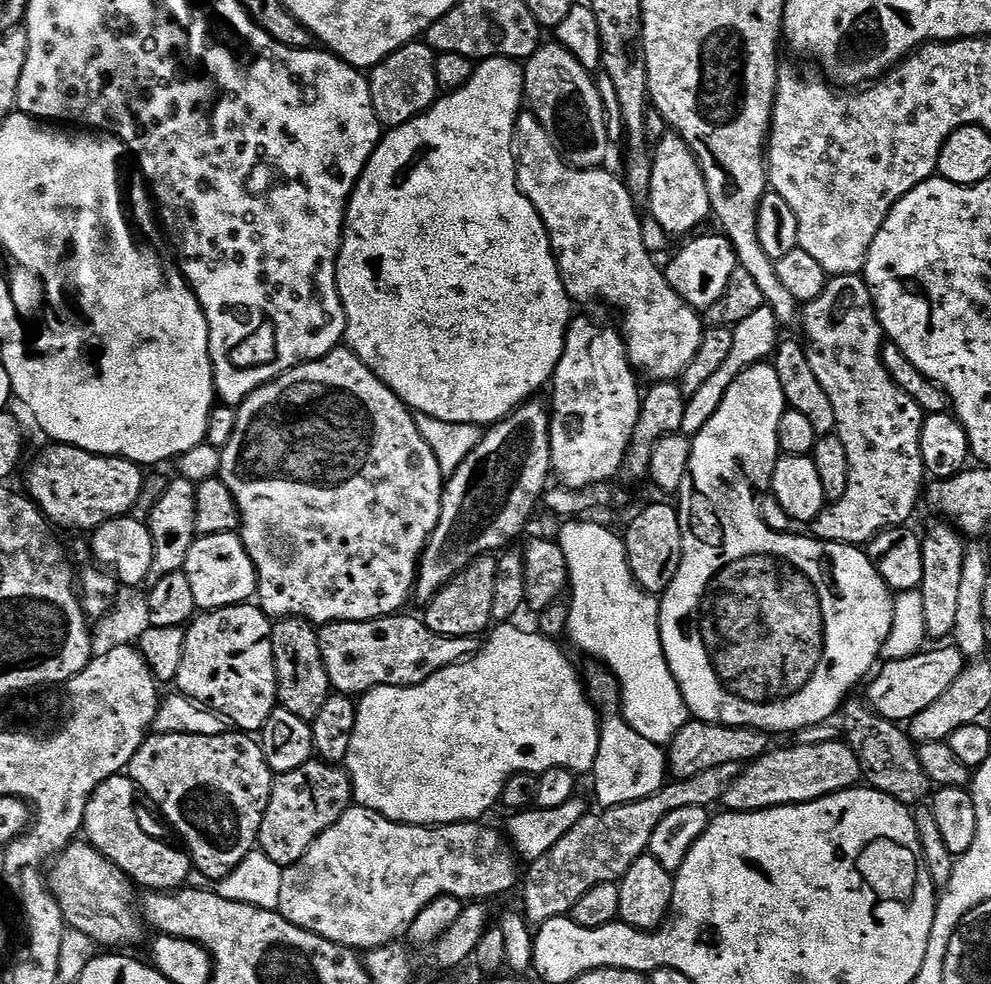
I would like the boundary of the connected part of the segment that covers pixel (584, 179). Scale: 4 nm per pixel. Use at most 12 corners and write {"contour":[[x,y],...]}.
{"contour":[[532,111],[516,177],[568,296],[620,308],[628,361],[679,381],[705,325],[652,261],[619,175]]}

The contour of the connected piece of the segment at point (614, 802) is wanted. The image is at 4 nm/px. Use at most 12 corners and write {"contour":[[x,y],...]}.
{"contour":[[606,666],[584,676],[600,718],[592,771],[601,809],[642,801],[668,780],[667,753],[622,713]]}

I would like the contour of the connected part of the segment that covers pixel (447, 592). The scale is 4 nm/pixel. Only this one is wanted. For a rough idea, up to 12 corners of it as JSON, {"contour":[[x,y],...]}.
{"contour":[[480,556],[422,613],[450,638],[493,627],[497,557]]}

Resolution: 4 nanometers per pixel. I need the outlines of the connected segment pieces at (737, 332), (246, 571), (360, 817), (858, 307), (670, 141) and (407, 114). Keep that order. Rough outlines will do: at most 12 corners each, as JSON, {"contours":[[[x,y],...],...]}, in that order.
{"contours":[[[767,305],[732,331],[721,368],[685,401],[681,435],[700,433],[738,374],[767,361],[780,341]],[[237,533],[197,538],[183,569],[197,609],[256,596]],[[344,817],[283,869],[278,911],[343,948],[430,902],[517,887],[480,822]],[[863,275],[803,305],[850,482],[810,525],[866,546],[926,488],[925,413],[890,378]],[[668,130],[652,152],[647,211],[668,236],[712,216],[706,178]],[[426,42],[394,50],[367,73],[385,129],[428,111],[440,87]]]}

